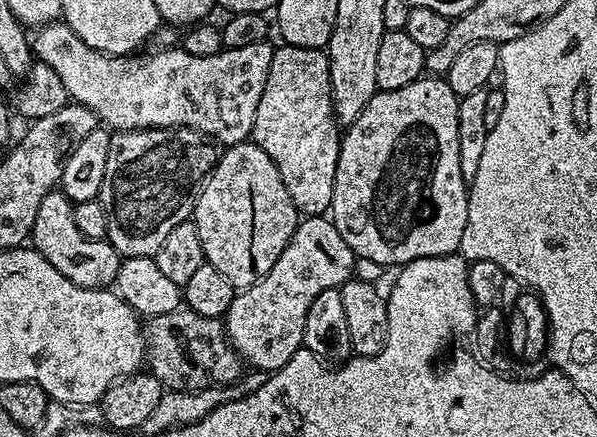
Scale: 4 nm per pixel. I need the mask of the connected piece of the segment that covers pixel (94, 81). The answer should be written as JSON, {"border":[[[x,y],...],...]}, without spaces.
{"border":[[[64,21],[46,23],[45,26],[40,28],[34,35],[31,39],[31,46],[36,62],[51,65],[51,69],[55,69],[57,76],[62,79],[70,100],[79,105],[83,105],[87,109],[91,109],[91,113],[95,113],[98,120],[100,120],[106,128],[112,129],[114,132],[119,132],[138,131],[139,129],[151,129],[152,127],[189,127],[192,131],[197,131],[201,135],[221,145],[243,143],[252,136],[253,126],[255,125],[255,109],[259,109],[259,97],[263,97],[263,85],[267,85],[267,73],[271,69],[271,57],[275,50],[274,44],[266,41],[264,43],[256,43],[255,45],[243,45],[243,49],[225,47],[219,53],[215,53],[215,57],[191,57],[191,53],[187,53],[184,46],[181,45],[154,50],[152,52],[154,55],[141,55],[145,53],[134,53],[132,55],[104,55],[101,51],[91,49],[91,45],[83,45],[83,41],[79,41],[79,37]]]}

